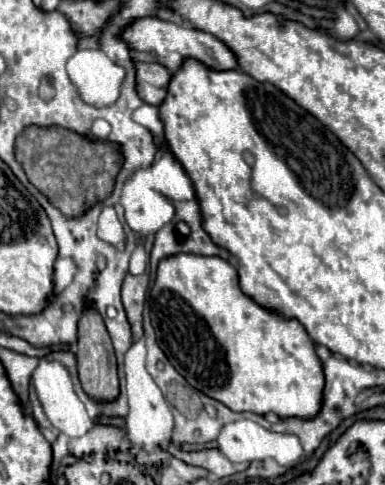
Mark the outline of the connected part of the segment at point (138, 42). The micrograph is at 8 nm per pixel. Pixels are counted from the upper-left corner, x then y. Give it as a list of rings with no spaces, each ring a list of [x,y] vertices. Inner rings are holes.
[[[143,18],[143,20],[129,24],[123,32],[123,40],[133,50],[151,54],[159,64],[163,64],[171,72],[177,72],[183,66],[183,62],[189,58],[205,64],[211,70],[235,70],[235,68],[239,68],[235,52],[227,44],[223,44],[219,38],[215,38],[213,34],[207,34],[201,30],[189,30],[189,28],[177,26],[173,22],[161,20],[161,18]]]

